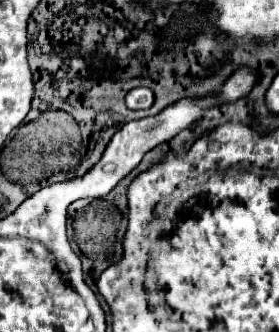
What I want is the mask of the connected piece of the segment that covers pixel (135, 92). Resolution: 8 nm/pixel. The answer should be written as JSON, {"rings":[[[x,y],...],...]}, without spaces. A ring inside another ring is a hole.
{"rings":[[[132,89],[126,95],[126,107],[134,109],[134,111],[152,107],[152,101],[154,101],[154,95],[150,89]]]}

